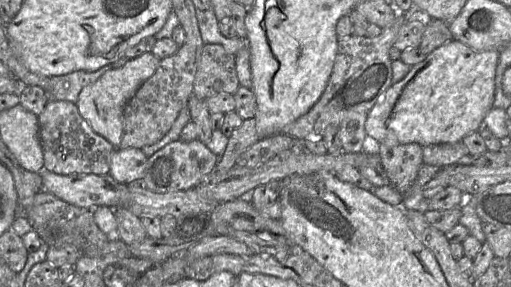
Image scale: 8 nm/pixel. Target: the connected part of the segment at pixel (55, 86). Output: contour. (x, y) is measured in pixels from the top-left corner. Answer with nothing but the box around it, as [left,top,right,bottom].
[48,64,113,102]

